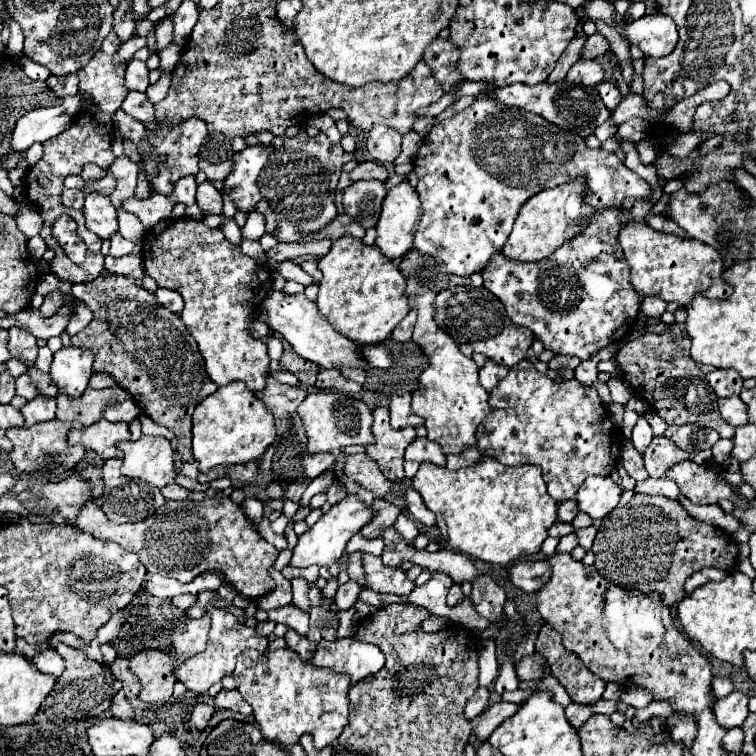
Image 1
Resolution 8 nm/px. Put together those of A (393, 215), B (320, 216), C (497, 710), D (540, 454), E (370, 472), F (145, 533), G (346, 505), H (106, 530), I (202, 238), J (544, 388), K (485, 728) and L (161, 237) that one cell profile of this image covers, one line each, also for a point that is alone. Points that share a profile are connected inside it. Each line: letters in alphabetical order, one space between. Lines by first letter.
A
B
C K
D J
E
F H
G
I L

